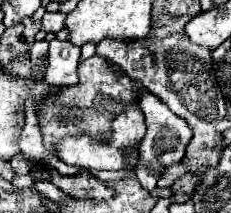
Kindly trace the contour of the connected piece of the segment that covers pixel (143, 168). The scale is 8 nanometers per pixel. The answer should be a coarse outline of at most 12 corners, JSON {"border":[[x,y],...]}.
{"border":[[140,90],[148,132],[136,166],[144,190],[156,188],[156,160],[182,160],[192,130],[154,94]]}

